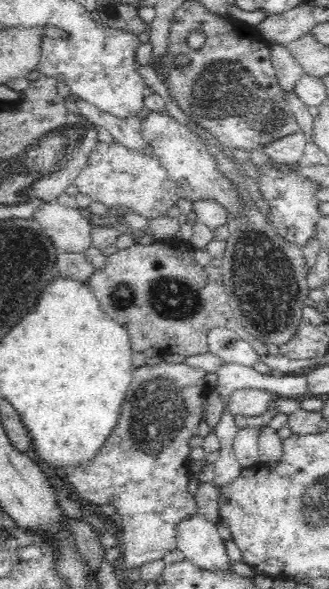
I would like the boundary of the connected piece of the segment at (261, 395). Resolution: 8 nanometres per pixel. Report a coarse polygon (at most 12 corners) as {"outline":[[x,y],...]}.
{"outline":[[237,389],[230,395],[232,415],[256,417],[268,409],[273,393]]}

